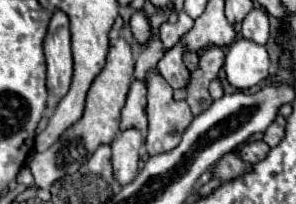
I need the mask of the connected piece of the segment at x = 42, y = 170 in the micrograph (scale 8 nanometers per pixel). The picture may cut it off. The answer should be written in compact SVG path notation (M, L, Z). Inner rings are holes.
M114 38L110 40L110 52L108 52L108 58L106 58L106 66L104 70L94 78L90 90L88 90L88 96L86 96L86 108L84 108L84 114L82 118L72 124L66 132L62 132L62 136L42 154L34 154L32 156L32 164L28 164L28 168L32 166L32 174L34 174L34 182L38 188L50 188L56 180L60 180L64 174L74 174L78 170L78 166L82 166L94 152L100 144L110 144L114 140L114 134L118 132L118 126L120 126L120 110L126 102L126 94L128 94L128 88L130 88L130 82L132 82L132 72L134 72L134 58L132 58L132 48L130 44L124 40L124 38Z

